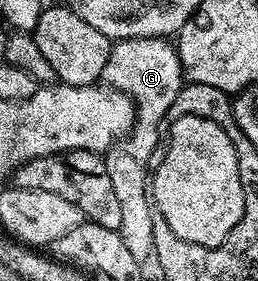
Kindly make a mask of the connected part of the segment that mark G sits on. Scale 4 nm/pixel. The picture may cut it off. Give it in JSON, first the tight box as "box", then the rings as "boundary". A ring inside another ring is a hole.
{"box":[102,37,184,265],"boundary":[[[166,37],[119,39],[111,46],[102,79],[115,91],[123,91],[134,100],[136,122],[133,132],[115,143],[105,152],[104,158],[108,177],[112,177],[112,189],[116,189],[116,198],[120,200],[120,213],[124,217],[120,232],[122,240],[124,245],[128,245],[132,257],[136,257],[138,264],[142,265],[146,263],[146,258],[154,255],[156,211],[148,190],[152,179],[150,158],[158,147],[158,130],[162,127],[162,118],[169,116],[170,107],[184,86],[184,72],[178,48]]]}

